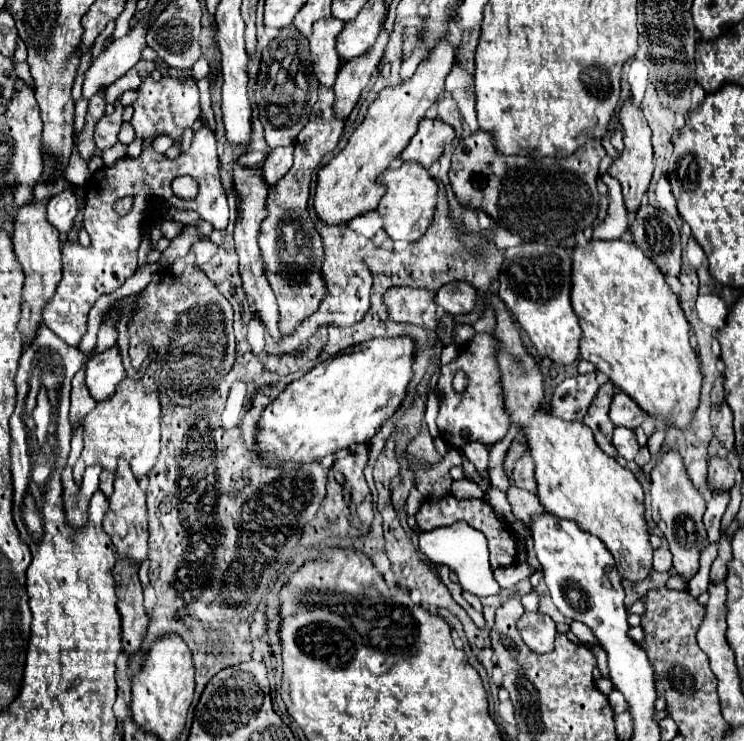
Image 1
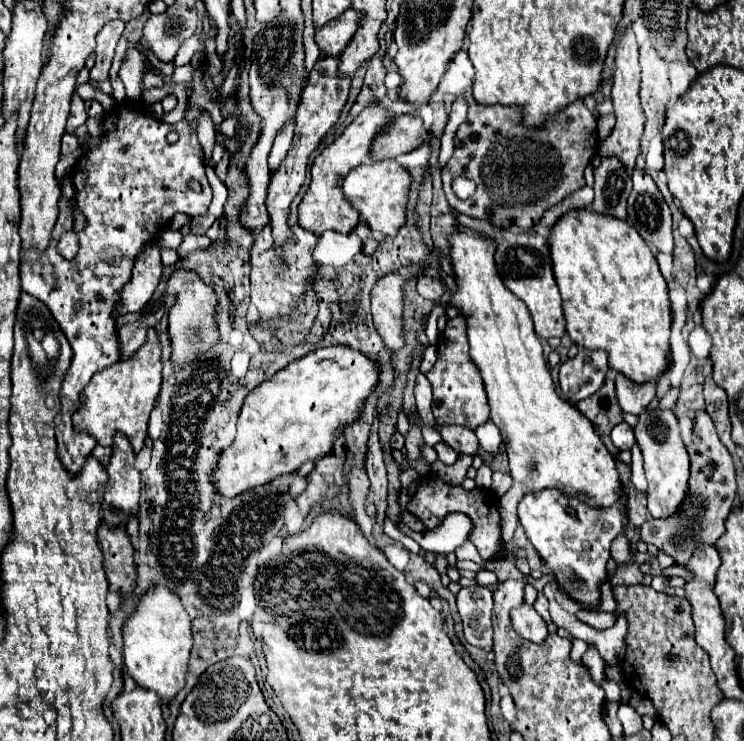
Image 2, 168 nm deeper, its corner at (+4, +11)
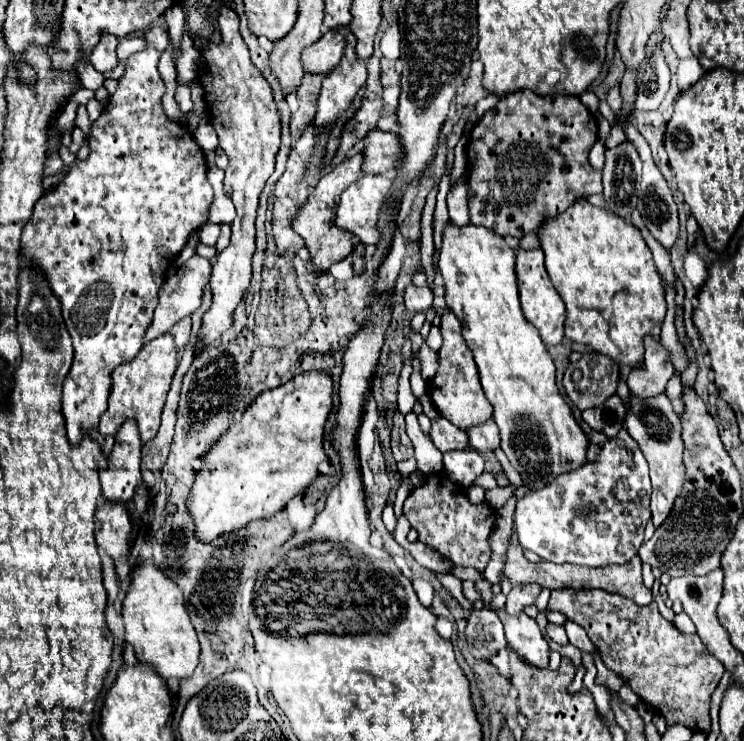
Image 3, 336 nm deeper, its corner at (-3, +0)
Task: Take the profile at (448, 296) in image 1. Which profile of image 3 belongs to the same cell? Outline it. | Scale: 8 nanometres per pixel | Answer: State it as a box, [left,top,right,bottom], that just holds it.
[404,284,434,312]

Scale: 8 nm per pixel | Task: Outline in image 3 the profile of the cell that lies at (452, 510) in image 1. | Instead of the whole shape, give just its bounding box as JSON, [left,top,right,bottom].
[404,476,496,570]

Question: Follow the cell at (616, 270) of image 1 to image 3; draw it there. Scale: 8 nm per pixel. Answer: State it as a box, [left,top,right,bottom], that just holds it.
[540,198,666,368]

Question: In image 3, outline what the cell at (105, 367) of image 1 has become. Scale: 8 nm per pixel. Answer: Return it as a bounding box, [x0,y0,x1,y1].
[144,254,210,344]

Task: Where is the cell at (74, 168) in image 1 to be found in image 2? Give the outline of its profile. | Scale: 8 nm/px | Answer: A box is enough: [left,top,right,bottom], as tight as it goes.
[67,93,87,133]

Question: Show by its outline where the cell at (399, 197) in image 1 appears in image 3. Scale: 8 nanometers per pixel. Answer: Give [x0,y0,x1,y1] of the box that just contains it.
[336,176,392,246]

